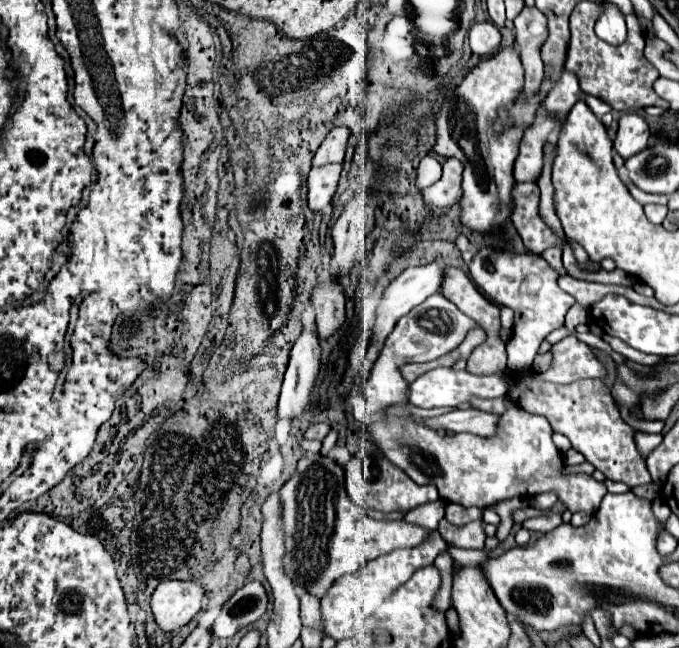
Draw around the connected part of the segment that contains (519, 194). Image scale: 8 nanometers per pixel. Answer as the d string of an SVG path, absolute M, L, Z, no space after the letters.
M514 184L512 188L512 222L524 242L524 246L536 254L558 242L552 230L538 216L540 190L536 184Z

